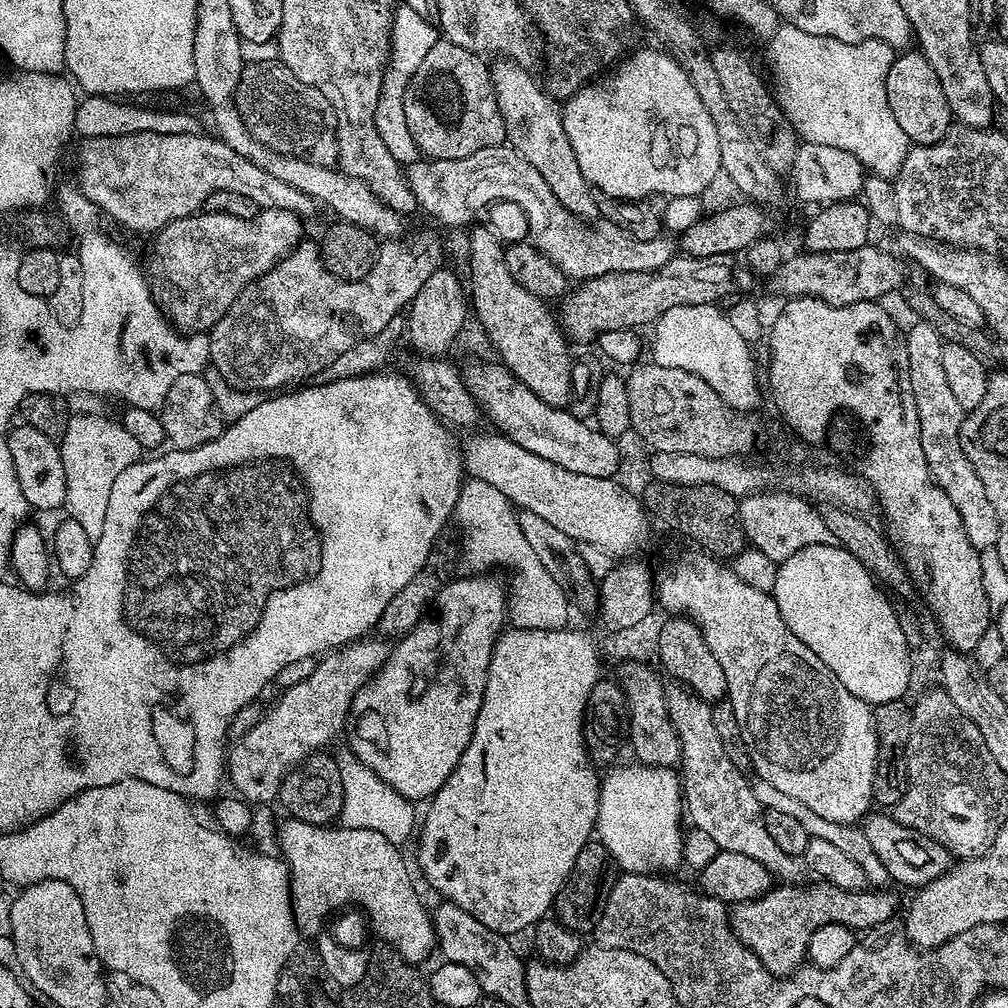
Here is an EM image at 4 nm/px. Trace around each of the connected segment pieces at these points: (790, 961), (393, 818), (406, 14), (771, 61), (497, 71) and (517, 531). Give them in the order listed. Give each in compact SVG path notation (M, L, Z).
M816 882L809 892L796 886L776 886L771 892L733 907L730 912L732 933L739 936L762 962L771 976L787 978L805 963L808 943L818 926L844 924L853 930L884 926L896 912L896 896L888 890L848 892L837 885Z
M351 750L339 753L338 763L344 799L339 823L343 827L354 830L378 830L378 834L386 834L386 838L390 838L393 842L400 842L403 836L408 836L411 832L413 835L414 825L418 820L418 816L412 813L413 801L398 794L394 786L386 786L386 782L382 782L382 778L378 778Z
M399 5L393 13L392 32L389 40L389 67L385 69L383 76L380 100L375 110L375 126L379 137L390 151L394 160L401 166L409 166L420 158L420 151L410 134L410 128L405 116L405 88L415 70L418 70L427 51L440 39L437 27L419 16L418 13L406 5Z
M789 23L777 27L767 44L768 64L776 71L776 102L788 115L797 137L805 144L838 146L838 150L857 156L873 175L895 181L910 142L906 138L906 130L898 126L898 118L894 118L894 110L890 110L890 102L886 98L886 74L890 74L890 66L897 58L893 48L881 40L864 40L860 44L838 42L833 36L806 34L806 30L798 30Z
M493 59L490 71L507 143L542 174L554 197L562 202L562 206L566 206L566 210L570 210L585 222L595 221L600 216L597 197L582 170L578 170L578 158L574 158L570 138L566 138L561 109L554 103L553 97L541 85L540 89L528 77L531 75L512 60Z
M471 478L465 479L460 486L460 497L456 503L454 513L454 524L460 527L460 552L464 555L464 564L469 573L484 574L489 570L500 570L496 568L508 567L512 571L512 584L510 580L510 591L508 592L507 619L511 627L529 628L530 630L558 630L569 623L568 608L570 601L562 586L554 582L554 577L550 575L550 570L542 566L542 558L534 554L530 542L526 542L526 534L522 534L522 526L518 526L516 517L517 509L495 486L490 486L490 482L482 482Z

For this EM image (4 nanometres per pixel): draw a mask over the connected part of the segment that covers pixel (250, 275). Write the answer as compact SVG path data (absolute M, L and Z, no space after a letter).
M273 208L260 210L252 218L231 217L228 213L204 210L170 222L155 233L156 245L152 248L152 257L148 260L148 268L146 267L152 299L172 327L181 333L207 333L224 317L238 294L246 290L246 286L253 284L260 276L265 276L276 264L281 264L300 245L305 239L304 224L305 221L290 210Z

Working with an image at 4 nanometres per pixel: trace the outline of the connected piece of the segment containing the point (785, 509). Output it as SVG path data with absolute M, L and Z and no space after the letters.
M761 494L748 496L739 501L740 524L744 528L744 534L749 545L752 544L768 560L773 560L773 565L778 566L786 558L798 554L806 546L822 546L833 543L830 526L826 526L821 509L813 506L809 501L787 494Z

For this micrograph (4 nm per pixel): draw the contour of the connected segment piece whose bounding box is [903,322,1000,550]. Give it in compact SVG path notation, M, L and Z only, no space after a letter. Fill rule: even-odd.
M916 322L916 325L906 332L903 342L910 362L910 390L914 390L914 406L918 406L918 430L922 438L922 454L926 454L926 466L930 470L932 480L943 490L946 498L950 498L950 502L954 502L954 510L958 510L958 518L962 518L962 526L966 526L966 538L970 538L972 545L977 550L994 548L1000 533L998 514L994 510L990 498L986 498L986 486L982 486L982 478L978 478L978 470L974 470L974 466L970 466L970 458L966 458L966 454L962 450L960 431L966 414L962 410L962 406L958 406L958 401L954 399L942 366L942 350L946 341L932 324Z

